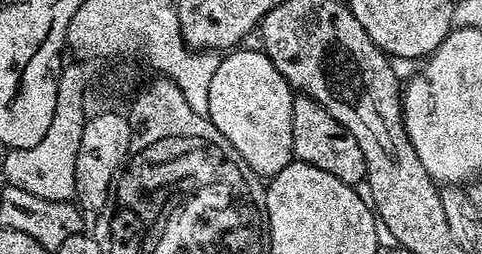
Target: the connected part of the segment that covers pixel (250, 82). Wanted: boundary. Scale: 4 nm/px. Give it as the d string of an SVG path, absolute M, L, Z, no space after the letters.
M233 49L220 60L215 75L211 80L208 118L231 141L231 145L247 161L247 165L255 174L262 177L277 175L288 164L294 162L293 142L291 141L291 113L295 92L289 82L275 69L275 65L264 50L241 51Z

